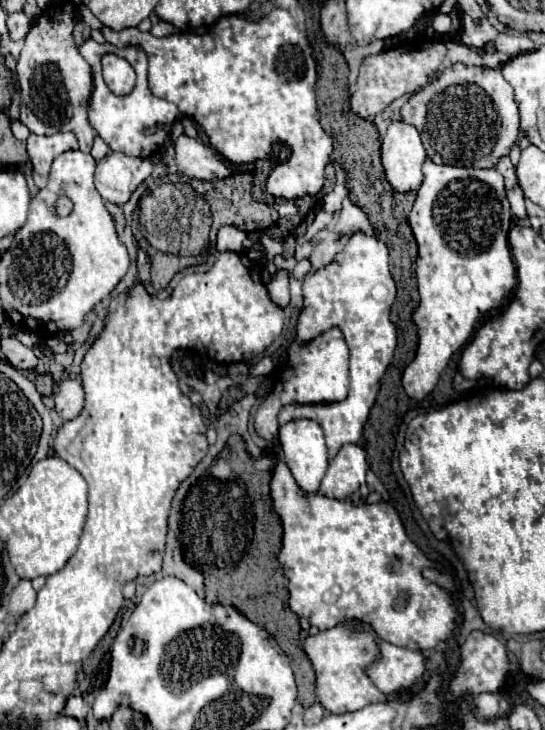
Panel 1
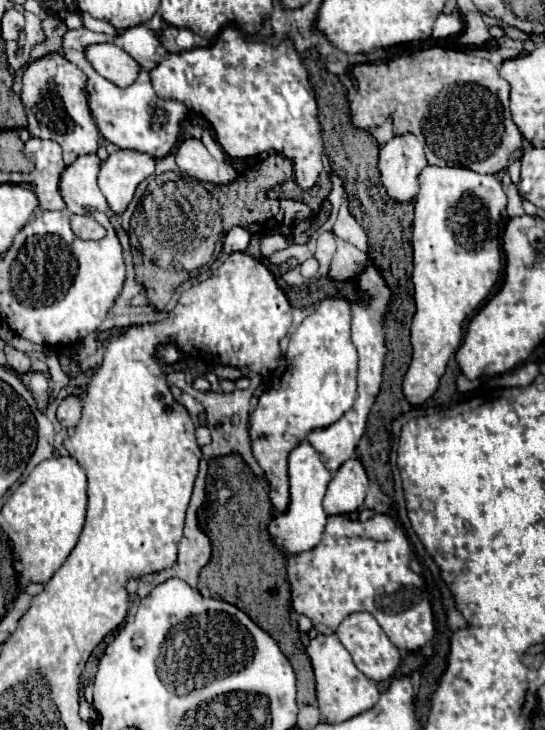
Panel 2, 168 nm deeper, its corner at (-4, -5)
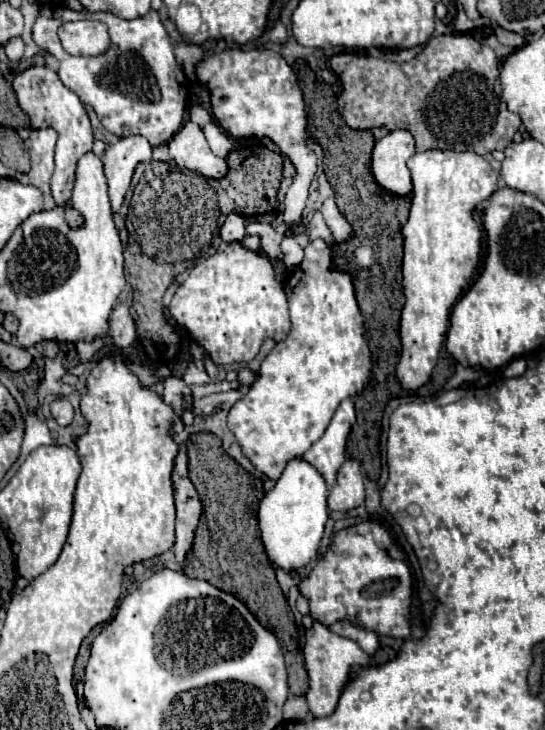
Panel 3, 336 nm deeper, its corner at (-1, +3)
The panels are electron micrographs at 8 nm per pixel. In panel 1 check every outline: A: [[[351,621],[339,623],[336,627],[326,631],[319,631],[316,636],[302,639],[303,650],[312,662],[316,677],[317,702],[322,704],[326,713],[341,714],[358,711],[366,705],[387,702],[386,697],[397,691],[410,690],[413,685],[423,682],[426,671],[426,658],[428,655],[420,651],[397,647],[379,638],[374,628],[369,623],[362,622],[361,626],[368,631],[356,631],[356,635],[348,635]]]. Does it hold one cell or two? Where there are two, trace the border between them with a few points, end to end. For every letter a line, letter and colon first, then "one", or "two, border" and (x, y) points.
A: two, border (379, 638), (377, 641), (377, 657), (364, 672), (386, 696)

